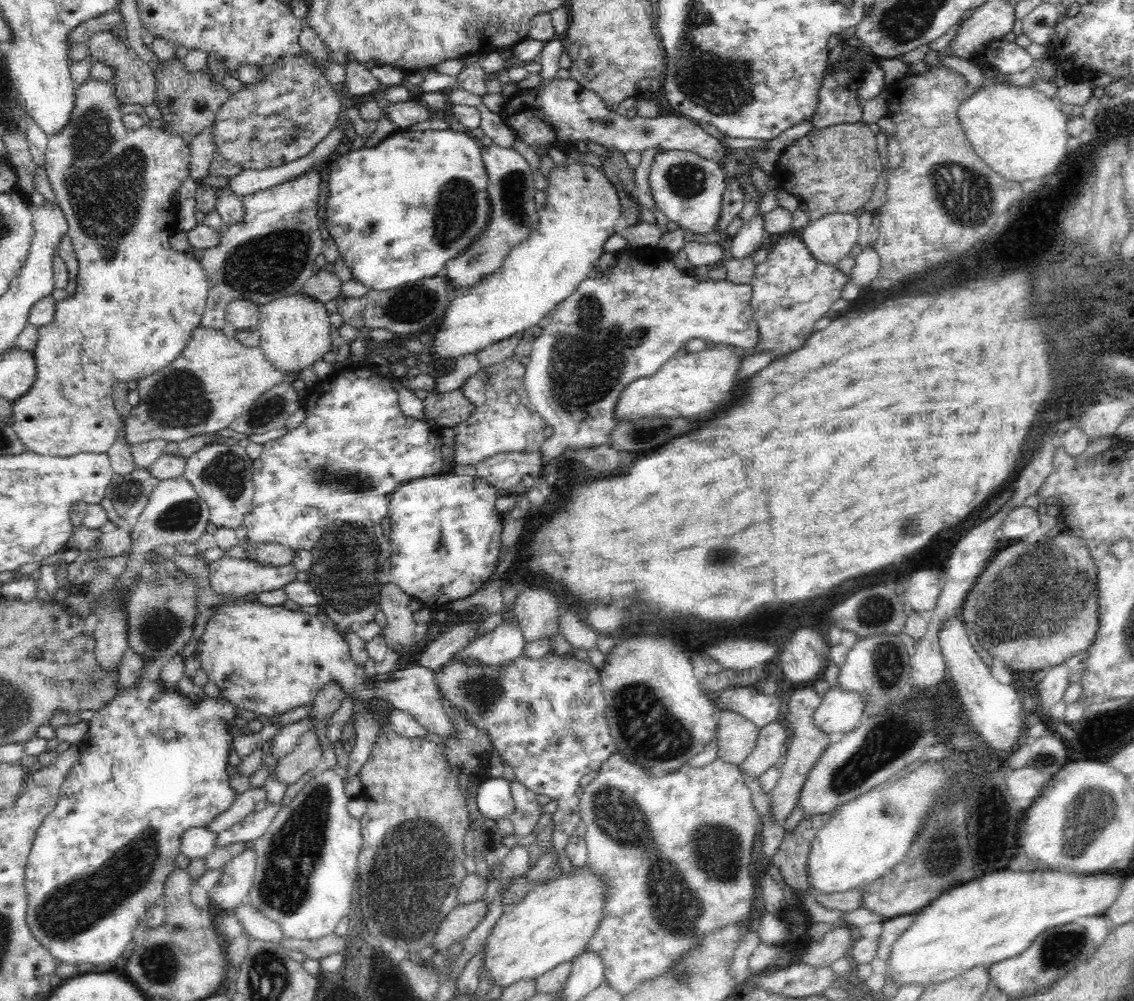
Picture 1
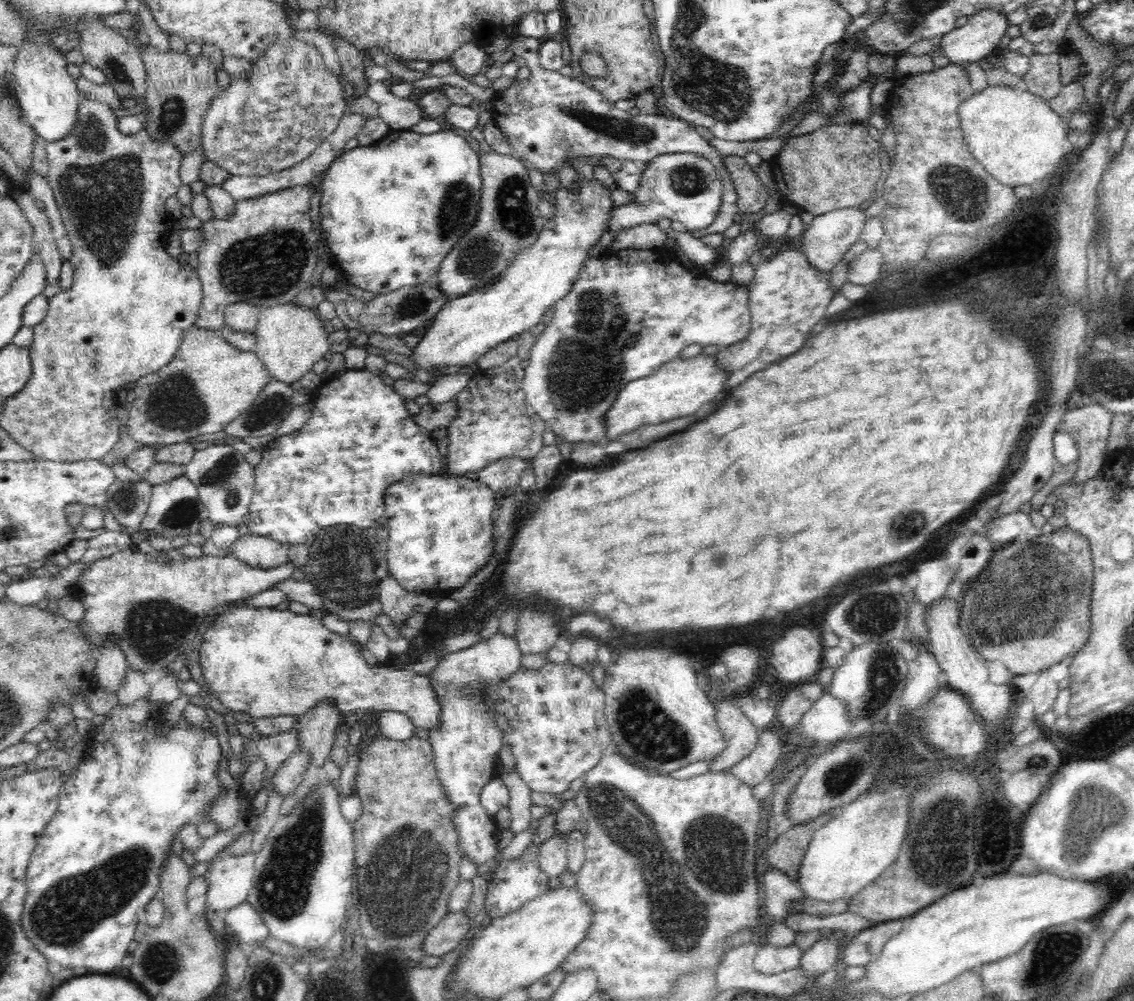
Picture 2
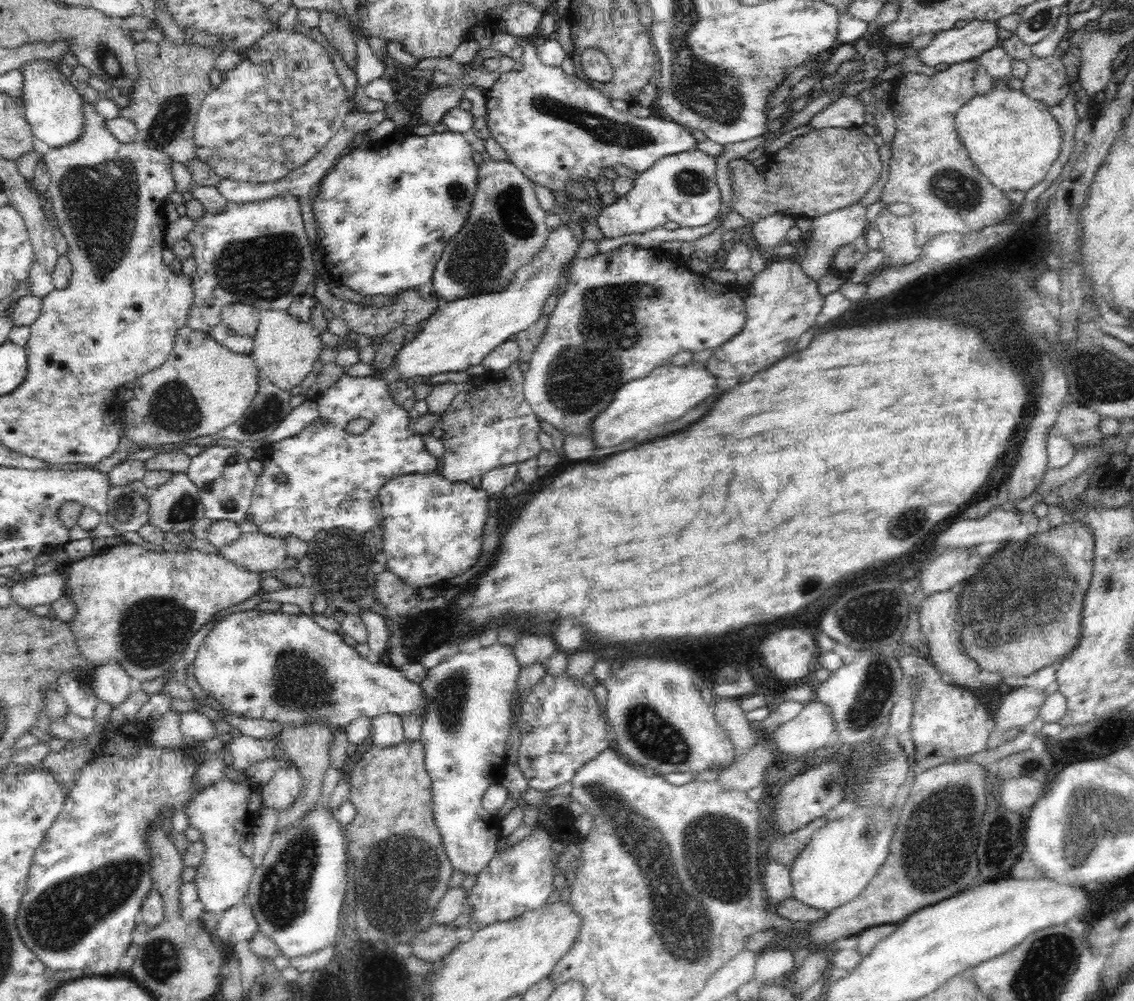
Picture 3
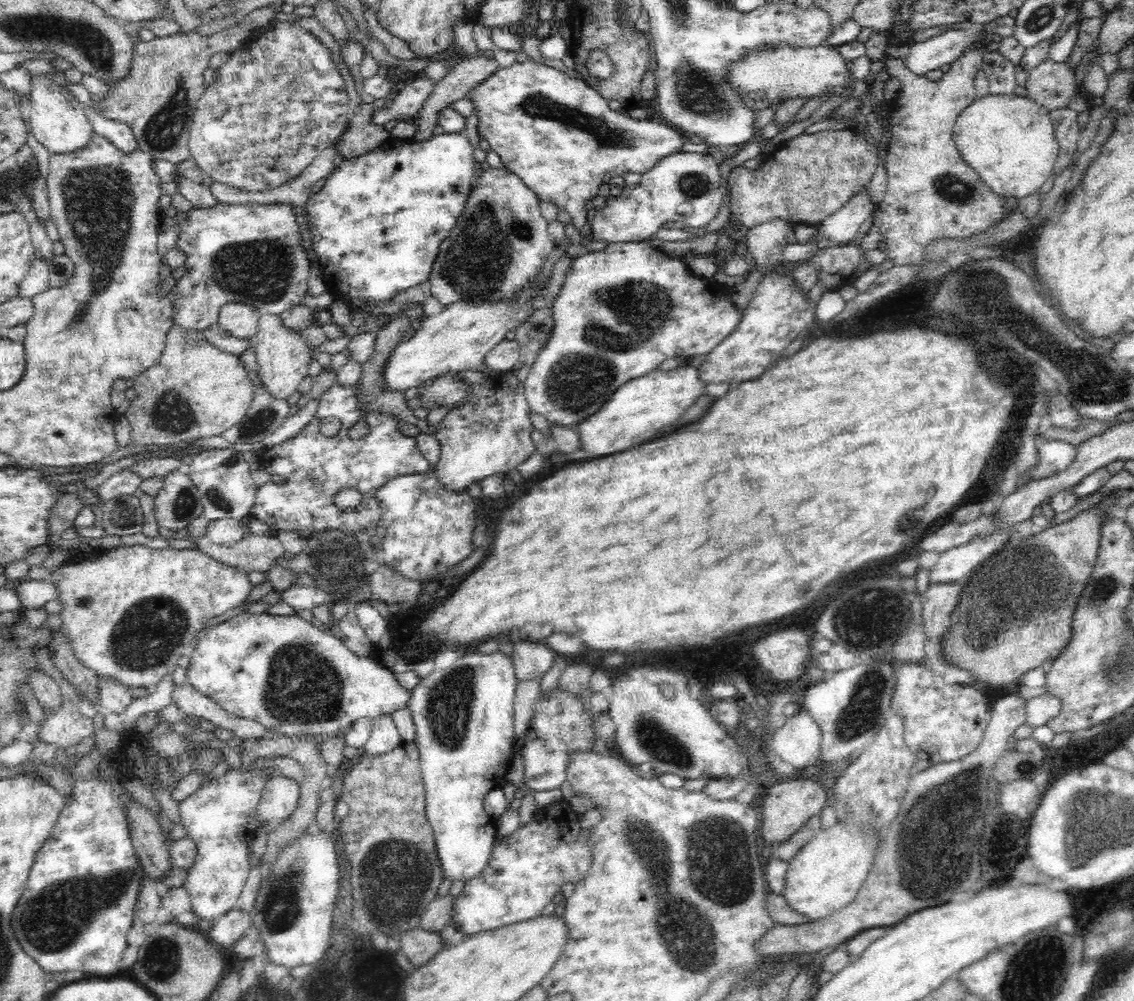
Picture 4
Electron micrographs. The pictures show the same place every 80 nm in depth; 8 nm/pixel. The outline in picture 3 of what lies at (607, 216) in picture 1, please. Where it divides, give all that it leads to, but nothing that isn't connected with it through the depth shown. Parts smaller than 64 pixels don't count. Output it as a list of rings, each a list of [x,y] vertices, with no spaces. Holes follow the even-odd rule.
[[[587,197],[585,201],[582,201],[581,199],[576,198],[568,198],[568,202],[566,205],[565,210],[570,215],[571,218],[571,224],[570,226],[566,227],[563,223],[560,228],[556,228],[556,230],[549,230],[548,232],[548,240],[546,240],[546,245],[544,246],[544,249],[534,258],[532,259],[532,262],[530,264],[526,264],[526,266],[522,266],[522,268],[518,268],[516,270],[516,274],[514,274],[514,278],[500,290],[500,292],[490,292],[490,294],[476,294],[474,296],[468,296],[468,297],[462,297],[460,299],[452,299],[452,302],[446,302],[445,299],[441,299],[440,302],[438,302],[437,306],[438,309],[434,311],[425,321],[424,323],[417,329],[417,335],[411,342],[408,342],[406,345],[402,345],[402,348],[396,353],[396,356],[394,357],[393,364],[395,364],[395,372],[398,374],[397,380],[410,380],[410,378],[416,378],[416,379],[428,379],[430,376],[434,376],[434,374],[440,374],[440,372],[460,372],[465,371],[470,368],[470,366],[476,366],[477,364],[481,364],[482,359],[492,352],[495,348],[498,348],[503,342],[506,342],[506,340],[512,338],[517,332],[520,332],[521,330],[524,330],[526,327],[529,327],[533,322],[537,321],[537,318],[540,316],[540,313],[542,312],[542,307],[544,306],[546,299],[553,293],[558,290],[558,288],[561,288],[561,293],[563,292],[563,288],[565,287],[565,284],[568,282],[569,279],[569,271],[567,269],[564,269],[562,267],[564,263],[570,262],[572,260],[572,264],[574,264],[575,254],[579,249],[580,244],[585,239],[584,231],[582,230],[582,227],[579,225],[580,218],[586,219],[586,220],[594,220],[594,218],[597,217],[597,214],[599,213],[600,209],[603,209],[604,206],[601,204],[600,207],[600,199],[599,202],[591,202],[590,199]]]

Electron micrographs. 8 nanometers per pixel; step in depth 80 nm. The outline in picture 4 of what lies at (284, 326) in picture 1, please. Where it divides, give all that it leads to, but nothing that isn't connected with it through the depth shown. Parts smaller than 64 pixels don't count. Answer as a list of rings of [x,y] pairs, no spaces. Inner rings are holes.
[[[278,314],[261,315],[252,349],[256,353],[258,372],[256,379],[274,399],[288,401],[297,392],[298,385],[308,376],[308,365],[314,360],[314,347],[308,347],[300,334],[302,330],[286,328]]]

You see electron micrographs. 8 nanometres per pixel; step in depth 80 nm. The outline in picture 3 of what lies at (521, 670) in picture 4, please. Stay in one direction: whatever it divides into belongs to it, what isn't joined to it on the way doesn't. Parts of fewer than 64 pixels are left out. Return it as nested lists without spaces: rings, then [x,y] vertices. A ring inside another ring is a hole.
[[[522,634],[513,647],[514,655],[520,667],[530,667],[540,663],[544,665],[557,649],[554,635]]]

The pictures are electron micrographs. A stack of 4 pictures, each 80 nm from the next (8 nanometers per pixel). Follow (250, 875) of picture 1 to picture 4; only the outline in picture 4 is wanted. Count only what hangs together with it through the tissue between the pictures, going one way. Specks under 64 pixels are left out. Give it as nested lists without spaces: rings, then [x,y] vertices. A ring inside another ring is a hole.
[[[269,758],[266,759],[266,772],[256,773],[248,769],[248,766],[244,767],[240,764],[235,769],[230,768],[224,775],[206,780],[203,787],[179,803],[179,823],[188,832],[187,836],[196,843],[194,864],[187,869],[188,874],[181,887],[188,891],[192,912],[198,918],[215,920],[230,910],[236,910],[239,906],[238,898],[242,894],[242,888],[251,870],[250,860],[248,860],[248,843],[252,842],[255,838],[255,830],[261,826],[257,819],[257,810],[263,788],[268,779],[282,774],[280,771],[271,770],[268,764]]]

